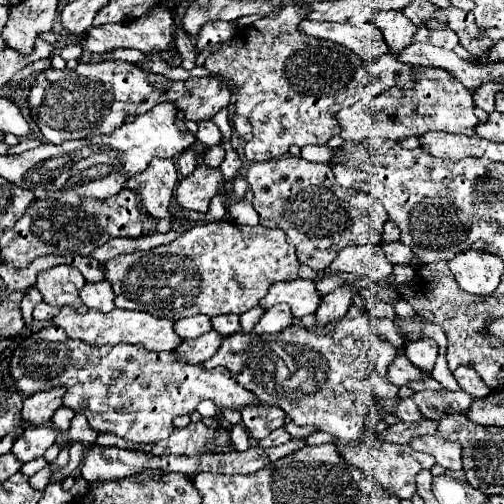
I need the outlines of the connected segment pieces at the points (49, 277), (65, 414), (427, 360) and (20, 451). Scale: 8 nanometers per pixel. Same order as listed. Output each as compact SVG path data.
M59 265L39 273L35 287L41 291L43 301L47 305L57 305L57 307L71 305L79 313L87 313L87 307L79 299L79 289L83 287L83 283L85 279L79 273L79 269L71 265Z
M63 405L63 407L59 407L59 409L55 411L55 415L53 415L51 423L53 423L53 427L55 427L57 431L65 433L65 431L69 429L69 423L71 423L71 419L73 419L73 417L75 417L75 411Z
M427 337L405 345L405 357L415 367L419 367L423 373L431 373L431 369L435 365L435 359L437 359L437 353L439 353L437 343L433 339L427 339Z
M29 427L23 431L23 435L15 441L13 445L13 453L15 457L19 457L21 463L33 461L37 457L41 457L57 439L57 431L53 427Z

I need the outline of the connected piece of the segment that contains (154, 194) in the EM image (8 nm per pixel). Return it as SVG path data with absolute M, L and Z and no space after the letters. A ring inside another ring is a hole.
M155 159L151 161L145 173L139 173L125 183L125 189L141 195L139 209L143 209L149 217L157 221L155 233L171 231L169 205L177 189L177 181L179 181L179 175L173 159L167 159L167 161Z

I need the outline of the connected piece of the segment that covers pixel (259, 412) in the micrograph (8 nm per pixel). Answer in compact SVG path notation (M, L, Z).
M255 405L255 407L241 409L241 423L243 423L245 429L251 433L253 439L261 441L261 439L267 437L271 431L283 427L283 423L285 423L285 413L283 413L281 409L275 409L275 407Z

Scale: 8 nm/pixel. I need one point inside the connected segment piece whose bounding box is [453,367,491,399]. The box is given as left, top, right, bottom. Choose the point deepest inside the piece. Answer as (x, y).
(468, 380)

